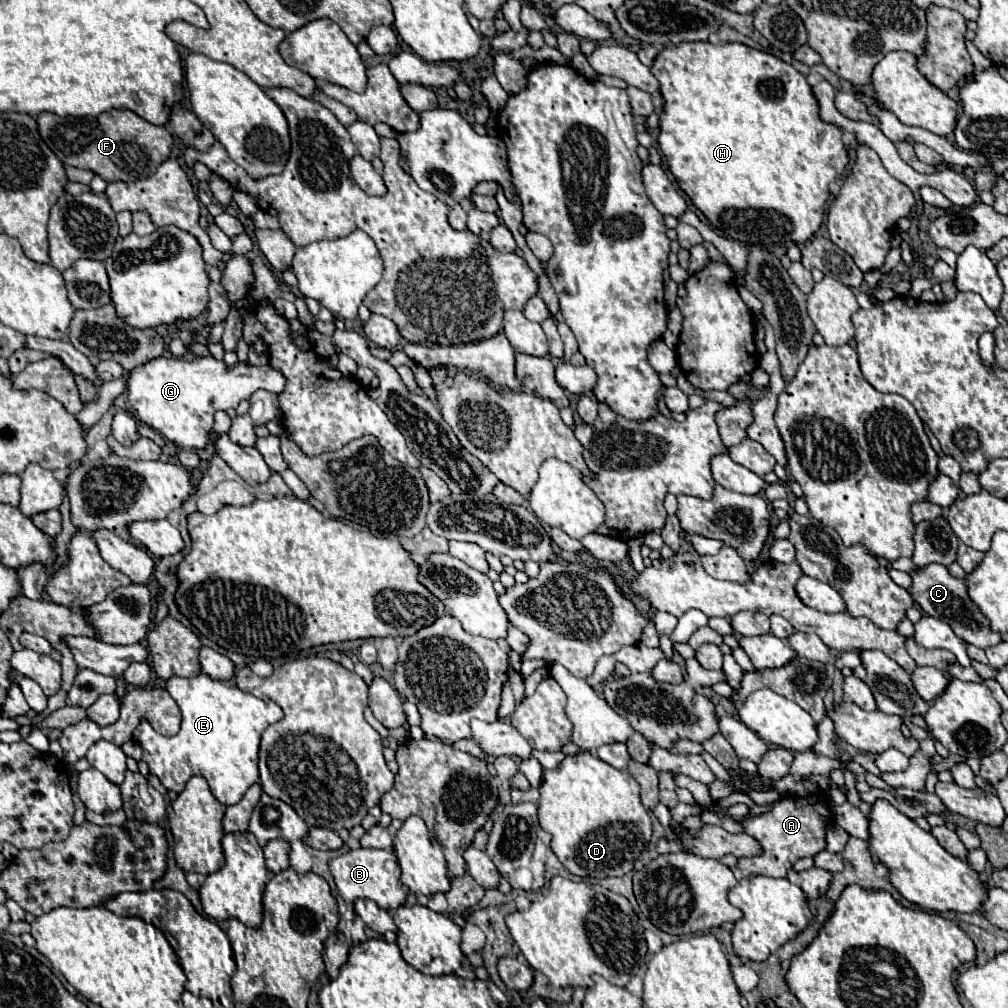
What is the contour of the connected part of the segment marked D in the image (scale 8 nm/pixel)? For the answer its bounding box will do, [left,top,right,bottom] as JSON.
[539,752,651,878]

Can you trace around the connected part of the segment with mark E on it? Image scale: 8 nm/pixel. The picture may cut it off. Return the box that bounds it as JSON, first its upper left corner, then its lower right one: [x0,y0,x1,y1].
[133,674,283,806]

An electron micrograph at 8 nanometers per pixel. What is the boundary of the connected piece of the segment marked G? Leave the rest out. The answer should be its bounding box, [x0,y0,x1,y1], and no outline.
[113,356,283,450]

